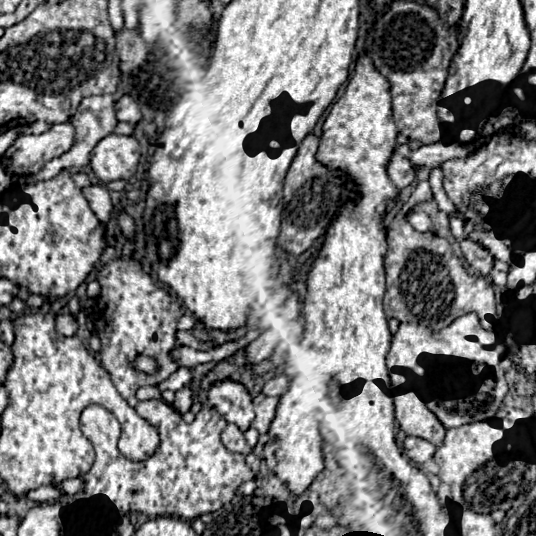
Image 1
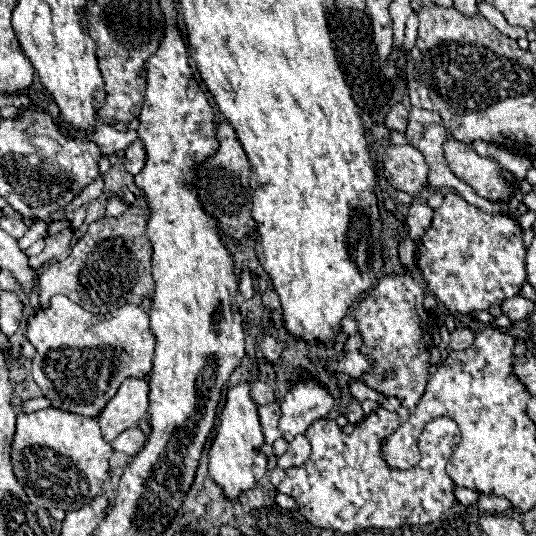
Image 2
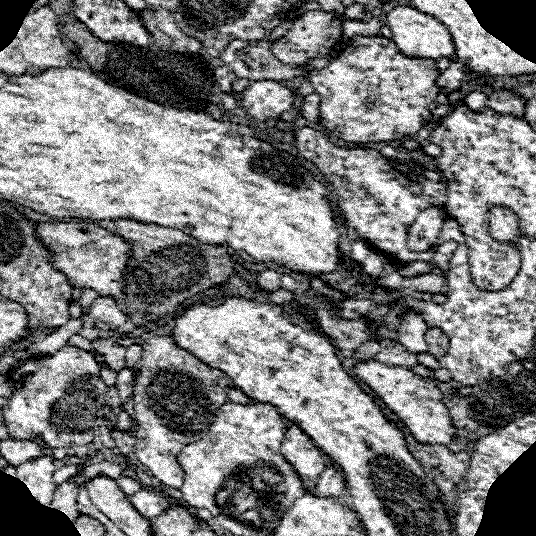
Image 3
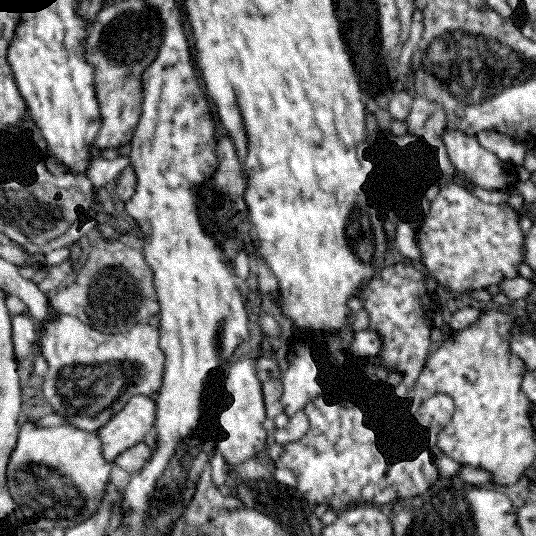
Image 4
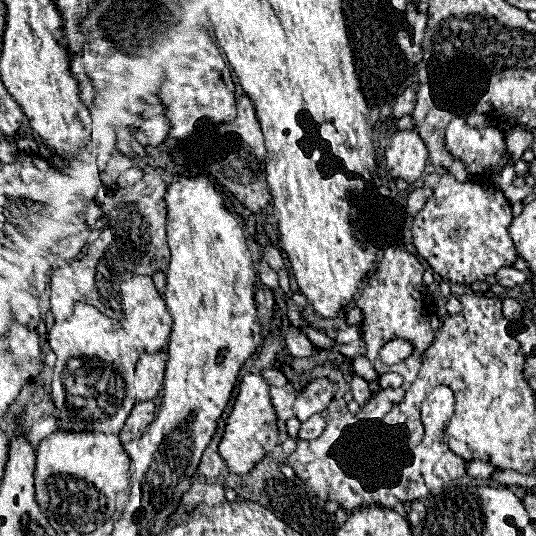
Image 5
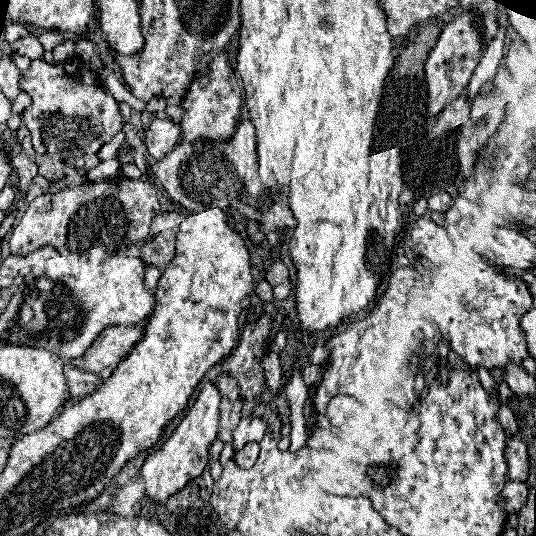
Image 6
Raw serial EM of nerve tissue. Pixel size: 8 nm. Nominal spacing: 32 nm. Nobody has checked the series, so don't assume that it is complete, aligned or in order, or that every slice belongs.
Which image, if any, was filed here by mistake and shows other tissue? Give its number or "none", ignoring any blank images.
none

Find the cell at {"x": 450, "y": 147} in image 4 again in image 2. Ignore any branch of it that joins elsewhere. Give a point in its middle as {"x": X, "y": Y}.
{"x": 485, "y": 175}

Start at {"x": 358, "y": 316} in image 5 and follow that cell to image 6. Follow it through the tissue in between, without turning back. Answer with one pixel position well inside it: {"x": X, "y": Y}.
{"x": 319, "y": 355}

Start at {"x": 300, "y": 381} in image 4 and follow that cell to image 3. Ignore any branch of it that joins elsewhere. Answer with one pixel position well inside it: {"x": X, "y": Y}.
{"x": 413, "y": 329}

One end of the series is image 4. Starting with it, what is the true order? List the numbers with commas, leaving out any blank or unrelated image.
4, 2, 1, 5, 3, 6

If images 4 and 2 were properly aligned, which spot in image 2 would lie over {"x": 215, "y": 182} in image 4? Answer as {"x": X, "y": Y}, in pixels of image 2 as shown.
{"x": 219, "y": 163}

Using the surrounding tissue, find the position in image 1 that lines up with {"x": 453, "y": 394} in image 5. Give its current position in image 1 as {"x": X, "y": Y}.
{"x": 81, "y": 415}

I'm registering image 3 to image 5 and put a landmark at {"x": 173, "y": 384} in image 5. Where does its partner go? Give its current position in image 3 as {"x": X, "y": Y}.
{"x": 324, "y": 438}

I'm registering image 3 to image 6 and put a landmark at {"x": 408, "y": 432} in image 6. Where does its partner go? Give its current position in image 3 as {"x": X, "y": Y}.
{"x": 469, "y": 194}

